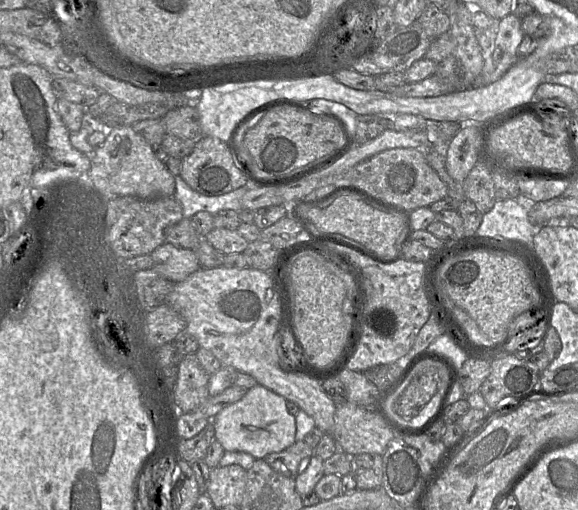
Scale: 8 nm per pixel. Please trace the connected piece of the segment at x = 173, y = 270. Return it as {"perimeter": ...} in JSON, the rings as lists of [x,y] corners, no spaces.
{"perimeter":[[[164,242],[151,254],[153,269],[172,283],[185,280],[189,275],[200,268],[194,250],[176,247]]]}

